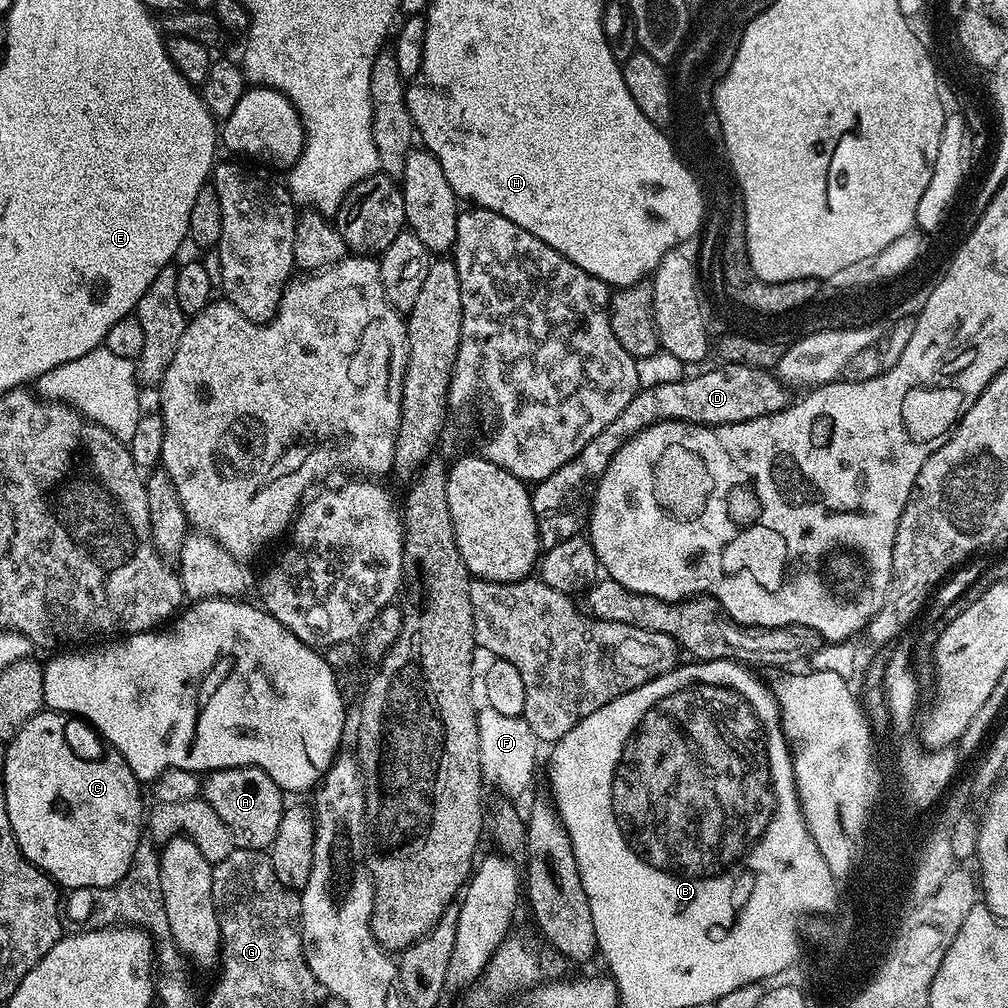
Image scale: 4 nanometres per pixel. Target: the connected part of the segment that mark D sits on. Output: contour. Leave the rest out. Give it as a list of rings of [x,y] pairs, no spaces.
[[[724,364],[698,372],[697,376],[688,374],[678,381],[641,387],[630,406],[626,406],[626,410],[622,410],[622,414],[618,414],[618,418],[614,418],[614,422],[610,422],[610,426],[606,426],[598,438],[586,442],[584,449],[570,462],[566,462],[566,466],[554,470],[550,478],[539,481],[533,487],[536,489],[531,489],[532,509],[536,515],[536,529],[540,531],[541,545],[549,546],[571,536],[581,535],[590,511],[586,501],[616,449],[629,436],[663,420],[681,420],[687,424],[709,426],[737,424],[771,412],[780,412],[790,403],[789,389],[767,368]]]

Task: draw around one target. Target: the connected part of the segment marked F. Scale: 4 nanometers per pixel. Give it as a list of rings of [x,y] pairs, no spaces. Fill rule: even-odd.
[[[483,705],[477,711],[479,722],[479,748],[481,773],[488,781],[496,784],[505,797],[516,798],[524,793],[532,782],[540,741],[521,716],[508,716]]]

